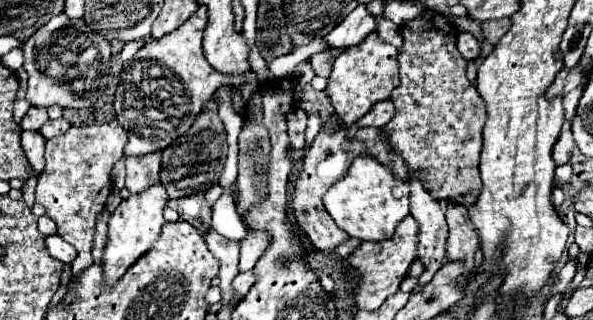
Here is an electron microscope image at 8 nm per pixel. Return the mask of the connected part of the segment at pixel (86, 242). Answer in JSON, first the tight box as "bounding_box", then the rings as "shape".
{"bounding_box":[35,119,127,275],"shape":[[[117,119],[109,123],[93,123],[85,127],[69,127],[67,133],[53,137],[47,141],[45,147],[45,169],[37,177],[37,191],[35,191],[35,203],[45,207],[45,213],[57,223],[57,233],[71,243],[77,249],[77,259],[71,263],[73,275],[81,273],[85,267],[93,263],[91,247],[93,247],[93,235],[95,235],[95,217],[105,209],[107,195],[111,193],[111,177],[109,171],[113,163],[117,163],[123,157],[127,145],[127,131],[117,123]]]}

